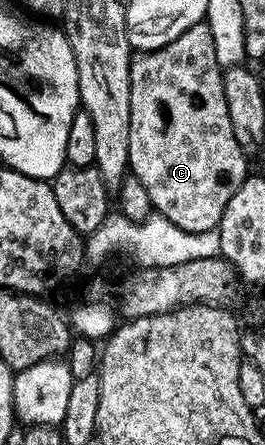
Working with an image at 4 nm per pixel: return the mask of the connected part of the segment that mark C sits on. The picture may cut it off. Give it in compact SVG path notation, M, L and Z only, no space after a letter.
M205 22L194 24L180 38L168 42L164 47L151 52L138 52L130 61L130 133L128 134L128 158L130 159L129 171L140 182L144 182L144 190L148 190L148 198L152 198L154 212L159 216L168 218L180 230L189 232L203 232L217 228L222 221L224 210L236 194L236 190L246 181L248 175L248 158L240 150L240 142L236 142L236 134L232 134L232 121L228 119L228 102L224 102L224 82L222 73L224 69L216 62L216 42L212 38L212 30Z

